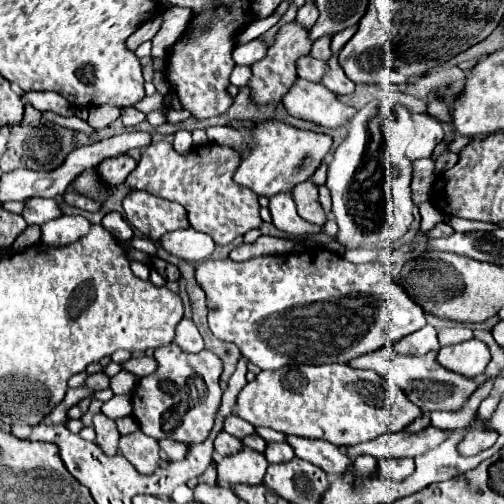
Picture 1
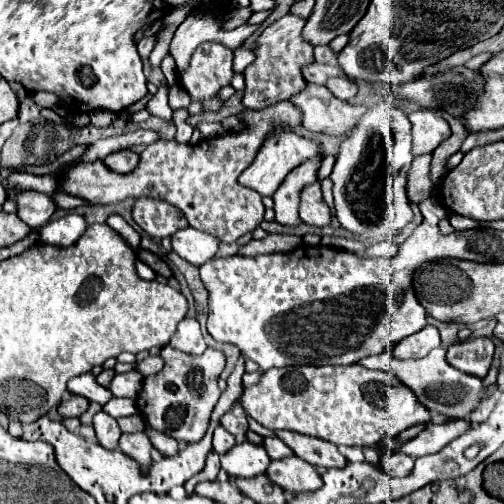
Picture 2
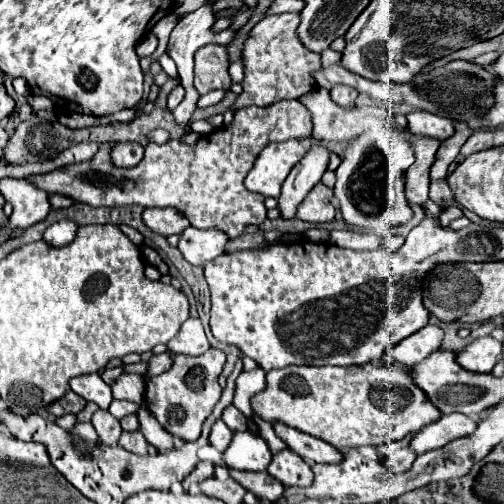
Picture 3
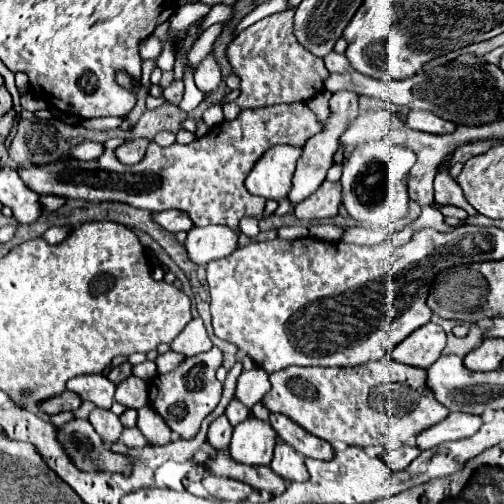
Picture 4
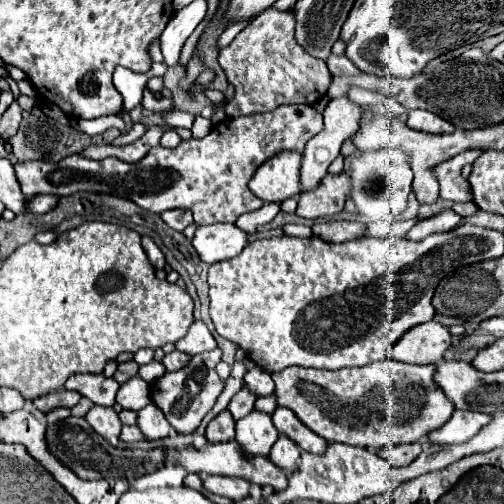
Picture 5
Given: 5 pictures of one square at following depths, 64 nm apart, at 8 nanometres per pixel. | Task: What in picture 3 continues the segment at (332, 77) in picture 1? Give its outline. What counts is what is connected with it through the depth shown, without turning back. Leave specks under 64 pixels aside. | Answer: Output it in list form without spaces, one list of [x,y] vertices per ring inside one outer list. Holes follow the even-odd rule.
[[[336,84],[336,86],[332,86],[330,96],[332,96],[332,100],[336,104],[340,104],[344,108],[352,108],[358,92],[356,92],[356,88],[350,88],[350,86],[344,86],[344,84]]]

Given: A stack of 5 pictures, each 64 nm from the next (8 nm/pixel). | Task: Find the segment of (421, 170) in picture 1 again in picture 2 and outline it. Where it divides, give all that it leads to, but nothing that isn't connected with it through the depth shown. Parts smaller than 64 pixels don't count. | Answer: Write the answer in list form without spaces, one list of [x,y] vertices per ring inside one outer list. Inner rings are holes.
[[[432,154],[416,156],[412,160],[406,187],[407,196],[412,204],[420,204],[422,200],[430,198],[430,192],[434,188],[430,180],[430,160],[432,160]]]

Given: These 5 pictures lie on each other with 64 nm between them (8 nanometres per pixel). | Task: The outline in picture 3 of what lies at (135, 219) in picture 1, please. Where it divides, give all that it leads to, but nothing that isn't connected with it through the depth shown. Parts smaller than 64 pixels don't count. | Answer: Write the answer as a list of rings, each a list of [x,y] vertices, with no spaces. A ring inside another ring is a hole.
[[[144,208],[142,210],[142,222],[160,236],[180,234],[184,228],[188,228],[188,218],[178,212],[176,208]]]

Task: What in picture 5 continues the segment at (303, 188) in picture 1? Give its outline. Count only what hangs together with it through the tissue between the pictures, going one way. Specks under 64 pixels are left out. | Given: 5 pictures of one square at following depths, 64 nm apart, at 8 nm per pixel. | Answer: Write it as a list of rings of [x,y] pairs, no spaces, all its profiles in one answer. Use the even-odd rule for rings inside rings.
[[[348,174],[340,176],[324,176],[320,182],[320,188],[312,192],[304,192],[298,198],[296,214],[302,218],[322,218],[342,212],[346,202],[346,190],[348,190]]]

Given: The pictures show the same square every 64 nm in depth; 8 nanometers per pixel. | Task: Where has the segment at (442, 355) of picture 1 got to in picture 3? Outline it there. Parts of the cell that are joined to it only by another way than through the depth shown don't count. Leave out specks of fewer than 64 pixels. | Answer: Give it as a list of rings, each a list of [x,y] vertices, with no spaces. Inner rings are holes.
[[[484,336],[474,340],[472,344],[460,348],[456,354],[456,362],[466,368],[468,372],[480,372],[486,374],[494,368],[502,352],[502,344],[494,340],[492,336]]]

